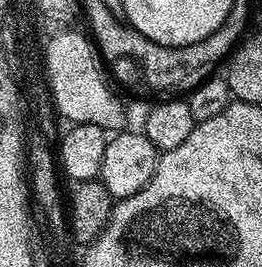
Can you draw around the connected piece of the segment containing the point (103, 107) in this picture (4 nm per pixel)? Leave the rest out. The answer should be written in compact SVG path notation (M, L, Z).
M71 29L46 39L54 103L64 119L71 124L100 125L105 127L107 132L117 133L127 126L126 111L122 108L121 101L114 96L115 88L108 82L108 75L97 47L85 34L83 35L78 29Z

